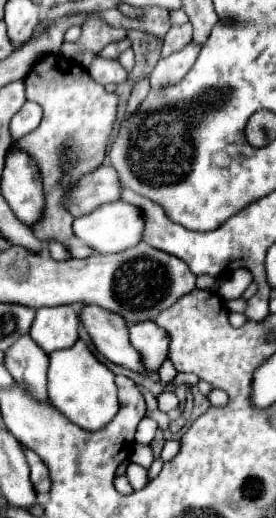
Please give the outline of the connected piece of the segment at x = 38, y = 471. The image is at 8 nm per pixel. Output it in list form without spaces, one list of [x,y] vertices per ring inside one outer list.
[[[22,447],[24,449],[24,455],[26,455],[26,461],[30,465],[30,471],[32,471],[32,483],[34,483],[34,489],[40,493],[40,495],[46,495],[50,493],[50,487],[52,487],[52,481],[50,481],[50,473],[48,473],[48,467],[46,463],[28,447]]]

